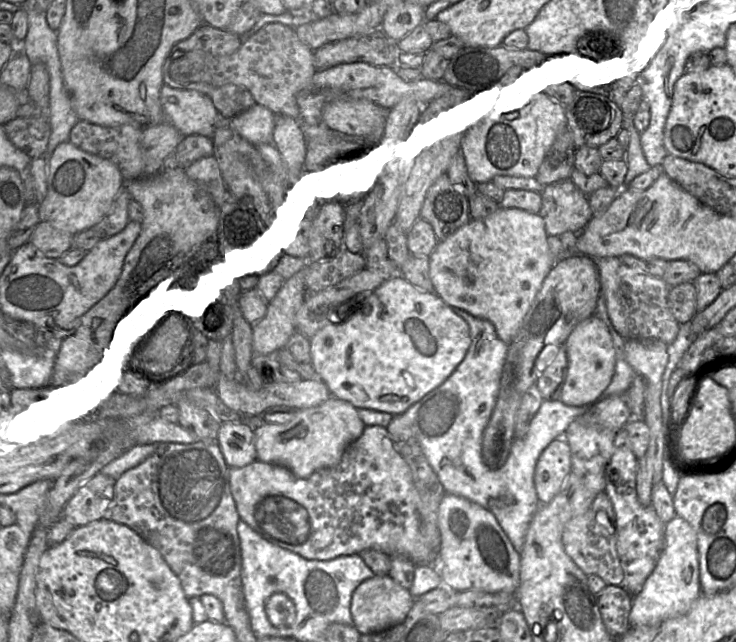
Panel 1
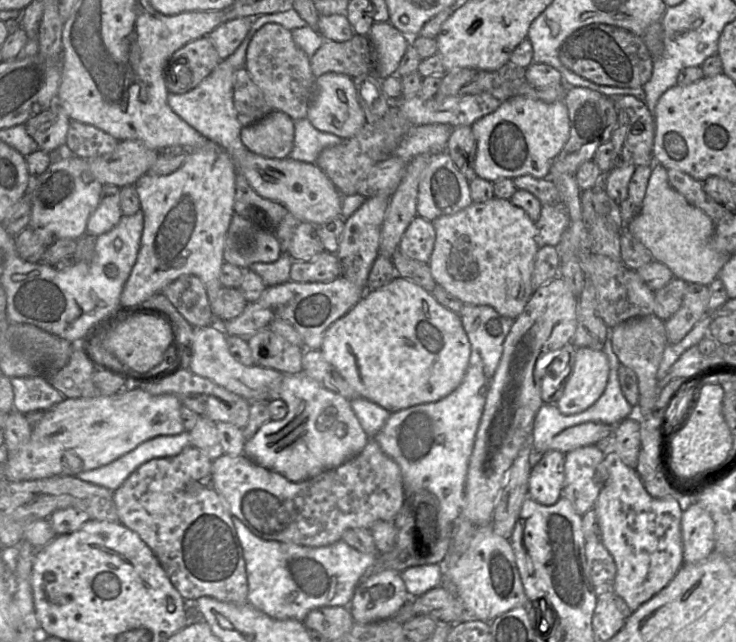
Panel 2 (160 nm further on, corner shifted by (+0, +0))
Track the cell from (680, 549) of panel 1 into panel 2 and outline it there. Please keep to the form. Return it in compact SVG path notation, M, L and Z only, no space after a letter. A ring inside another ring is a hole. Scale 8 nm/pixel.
M693 502L681 517L684 563L706 559L715 546L714 522L709 513Z

